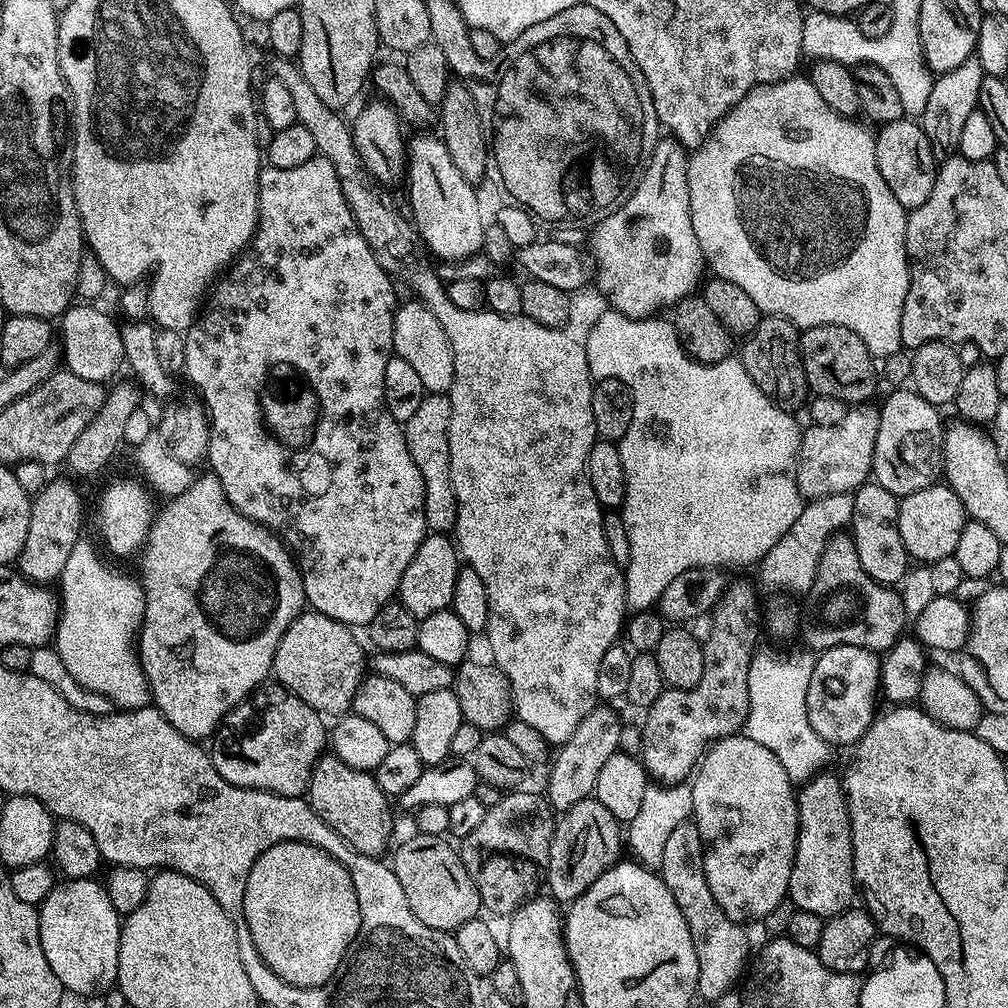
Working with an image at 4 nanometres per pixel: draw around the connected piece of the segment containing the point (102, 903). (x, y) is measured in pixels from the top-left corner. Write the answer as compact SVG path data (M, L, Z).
M65 879L63 883L52 887L38 908L42 950L64 989L80 996L99 997L116 982L122 917L114 910L99 879Z

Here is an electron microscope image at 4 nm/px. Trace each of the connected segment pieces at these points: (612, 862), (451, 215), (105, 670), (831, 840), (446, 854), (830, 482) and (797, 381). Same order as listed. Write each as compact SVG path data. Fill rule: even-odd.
M589 798L570 806L557 819L550 842L550 858L546 865L551 899L571 902L579 898L606 870L615 868L621 859L622 824L595 798Z
M420 134L416 141L406 148L406 185L408 184L408 204L412 207L410 220L427 251L432 252L440 262L463 262L477 255L484 247L485 217L480 217L480 200L476 197L474 184L458 172L450 162L449 151L440 138L432 134Z
M82 538L70 550L66 566L58 577L58 595L60 597L60 620L56 624L54 647L69 670L71 677L86 690L105 696L117 709L131 710L146 708L150 704L148 679L140 665L138 655L138 633L140 623L144 621L144 588L135 575L127 576L116 568L111 568L96 553L88 538Z
M821 774L805 783L796 797L798 806L798 838L794 866L790 870L787 899L802 912L818 914L822 917L836 916L853 907L852 895L857 895L856 875L852 872L852 831L850 830L850 810L844 796L844 785L829 774Z
M412 834L405 844L398 844L395 845L396 853L395 848L391 853L390 863L418 922L426 922L426 926L434 930L455 933L466 922L477 919L479 912L476 911L482 908L480 895L466 870L464 859L444 836Z
M857 403L849 407L846 418L838 426L812 424L803 429L800 437L800 453L796 459L796 481L805 501L819 496L855 493L869 483L874 458L874 438L878 438L880 410L875 403Z
M765 315L743 341L744 349L738 352L738 359L746 366L746 374L754 378L754 386L758 386L758 390L762 390L762 394L766 394L766 398L773 400L779 408L790 413L795 413L796 408L803 409L810 396L800 355L800 338L796 325L785 316Z

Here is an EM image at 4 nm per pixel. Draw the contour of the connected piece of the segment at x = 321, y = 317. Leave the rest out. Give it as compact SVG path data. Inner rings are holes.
M319 154L310 162L294 166L291 170L261 167L258 218L256 234L250 241L251 252L252 256L241 255L227 269L230 274L228 282L221 282L220 279L215 281L206 307L182 336L184 368L204 395L202 404L207 409L211 423L206 464L212 467L209 468L211 475L217 476L222 482L222 490L226 490L228 501L243 516L249 516L265 528L272 529L298 557L307 607L349 626L367 626L374 614L378 614L378 610L382 610L382 606L389 604L399 593L402 574L406 566L410 566L410 558L414 558L426 535L424 479L418 466L414 466L414 458L410 458L410 450L406 450L403 427L386 406L382 386L382 378L386 378L386 362L394 354L392 331L398 307L397 285L380 265L378 258L374 258L370 246L366 246L366 238L362 238L354 222L354 214L342 194L342 186L338 186L338 174L334 174L334 166L330 166L328 159Z

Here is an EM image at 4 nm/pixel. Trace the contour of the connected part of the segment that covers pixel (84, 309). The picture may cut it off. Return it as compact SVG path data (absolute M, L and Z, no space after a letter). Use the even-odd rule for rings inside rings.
M92 302L73 303L58 320L58 340L62 345L62 360L67 371L78 374L95 384L111 381L125 363L121 325L115 324L102 309Z

